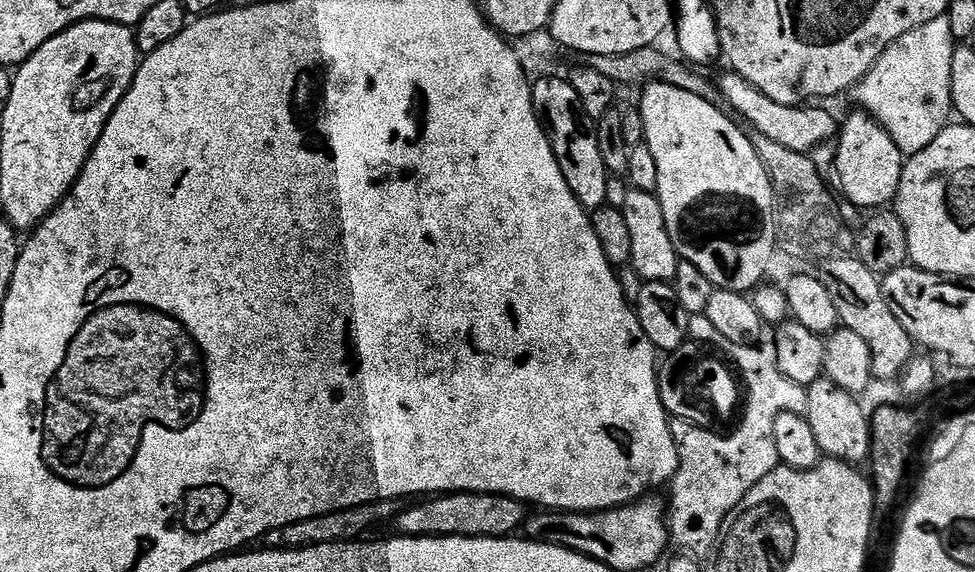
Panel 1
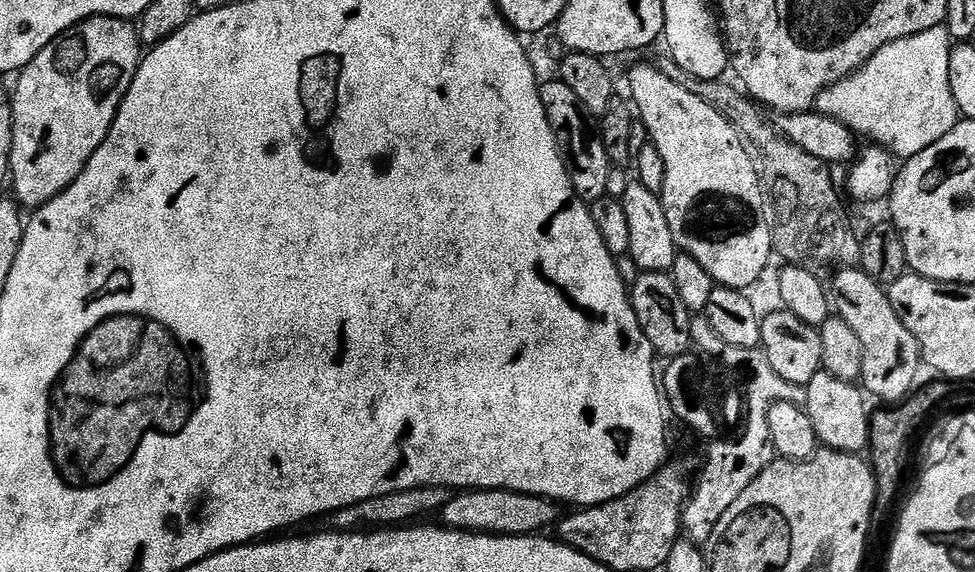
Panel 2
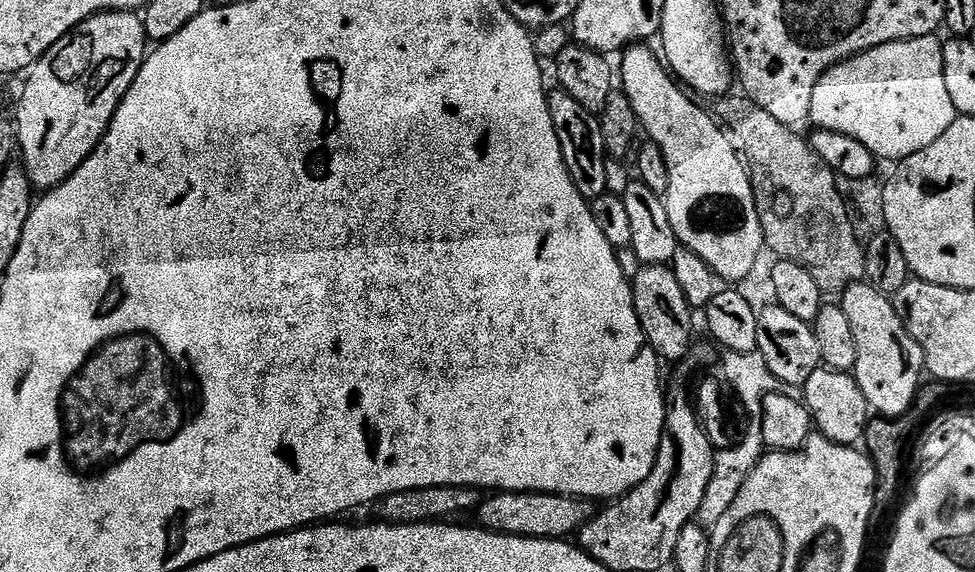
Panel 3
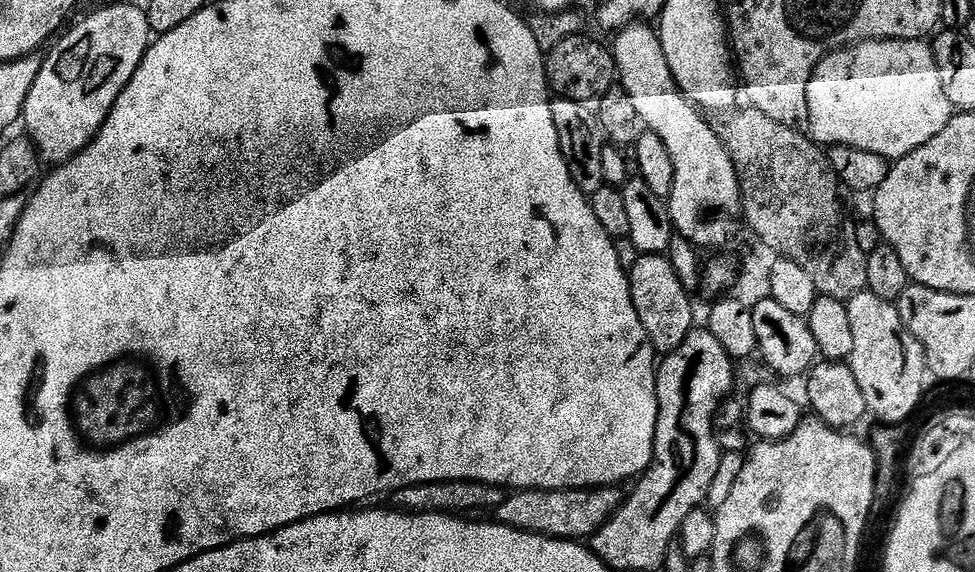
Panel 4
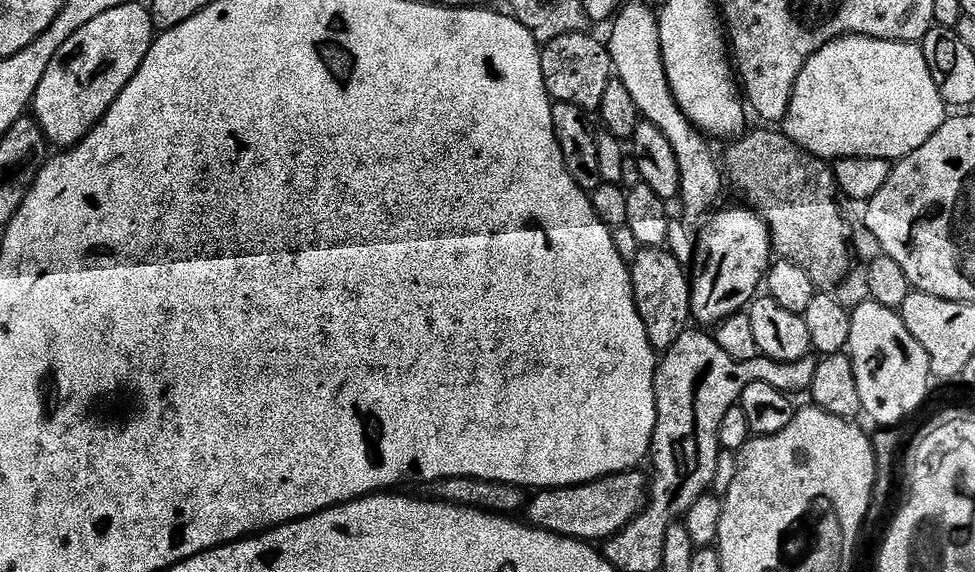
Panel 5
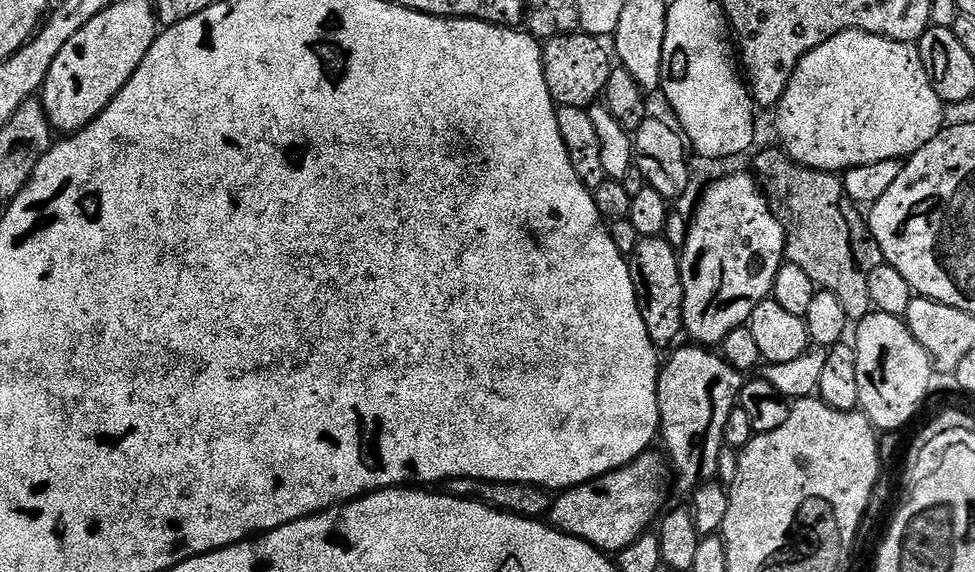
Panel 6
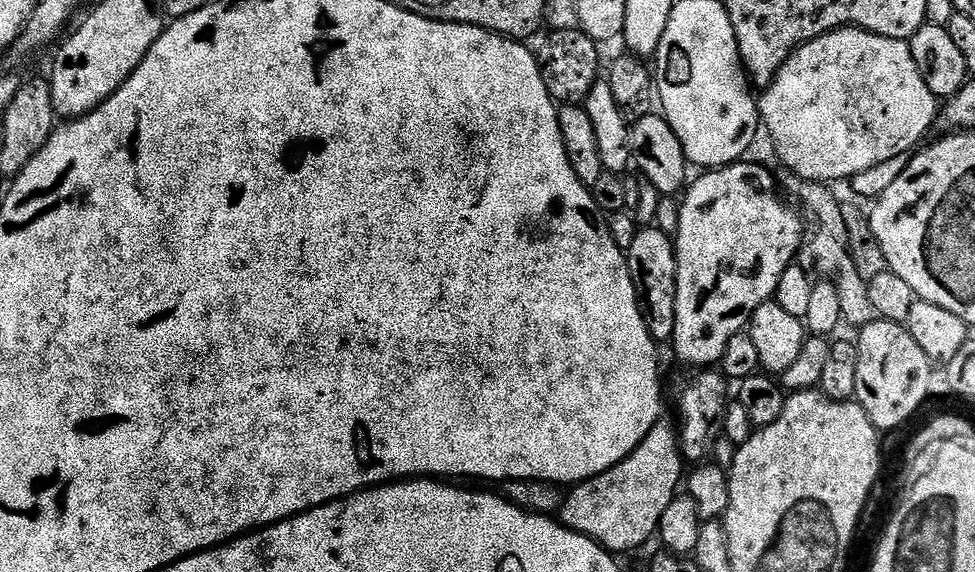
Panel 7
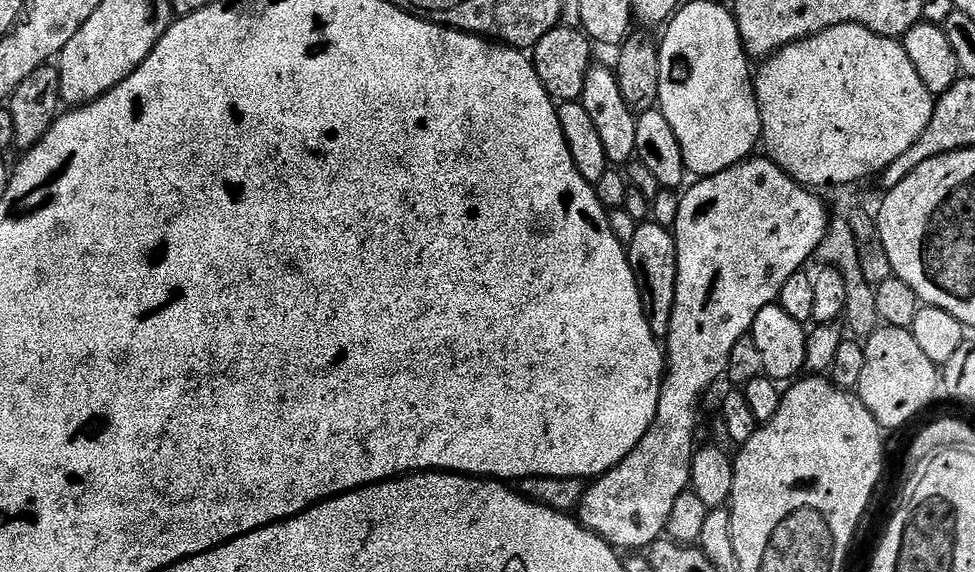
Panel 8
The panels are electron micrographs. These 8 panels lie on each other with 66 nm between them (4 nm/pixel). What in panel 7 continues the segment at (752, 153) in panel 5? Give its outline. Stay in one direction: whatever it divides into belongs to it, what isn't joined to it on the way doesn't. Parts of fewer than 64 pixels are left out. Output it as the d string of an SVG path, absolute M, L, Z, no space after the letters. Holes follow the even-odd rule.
M791 174L785 177L785 180L782 180L783 191L788 191L797 200L795 203L806 217L806 231L800 242L798 263L813 277L830 282L834 290L838 290L838 302L842 302L843 323L859 330L875 319L876 311L874 306L870 306L868 281L863 280L858 274L851 257L850 237L845 219L842 218L841 201L836 200L829 185L820 184L817 180L803 180Z

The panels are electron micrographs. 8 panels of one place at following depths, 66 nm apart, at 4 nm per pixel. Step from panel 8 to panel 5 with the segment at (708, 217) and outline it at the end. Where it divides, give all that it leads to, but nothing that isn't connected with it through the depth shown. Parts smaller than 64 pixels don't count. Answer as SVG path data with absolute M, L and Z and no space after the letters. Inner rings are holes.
M747 206L739 207L728 208L725 212L717 211L696 236L690 281L691 319L697 325L715 326L736 312L745 311L757 299L768 275L774 256L772 235L768 233L759 212L753 212ZM643 471L620 472L617 476L604 476L589 484L575 484L573 488L553 488L540 490L527 501L526 520L531 527L541 528L544 532L553 532L556 536L569 536L571 540L585 542L603 542L611 536L617 536L635 516L639 516L648 501L650 480Z

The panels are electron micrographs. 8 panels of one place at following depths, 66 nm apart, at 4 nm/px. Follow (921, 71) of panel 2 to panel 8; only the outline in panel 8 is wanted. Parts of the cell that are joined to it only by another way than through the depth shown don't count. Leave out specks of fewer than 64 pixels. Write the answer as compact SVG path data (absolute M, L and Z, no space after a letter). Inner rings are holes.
M843 24L842 26L830 26L818 34L808 36L805 40L795 40L781 48L759 65L754 76L756 86L756 101L758 110L762 118L762 148L765 148L767 159L773 160L779 168L792 180L804 185L809 190L821 190L828 188L831 184L856 184L859 180L864 180L867 176L875 177L884 172L894 158L898 158L914 142L918 142L918 137L922 135L922 130L930 126L932 111L936 101L931 90L918 78L918 70L914 70L914 62L910 62L910 54L906 54L903 43L899 39L882 34L874 34L857 24Z

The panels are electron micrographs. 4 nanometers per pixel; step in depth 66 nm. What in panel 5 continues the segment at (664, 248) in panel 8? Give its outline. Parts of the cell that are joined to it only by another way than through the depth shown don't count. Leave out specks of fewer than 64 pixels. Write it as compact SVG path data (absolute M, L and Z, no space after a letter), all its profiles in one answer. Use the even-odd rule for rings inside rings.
M643 248L630 265L632 289L639 317L646 326L652 348L665 352L689 327L691 319L691 281L685 267L667 249Z

